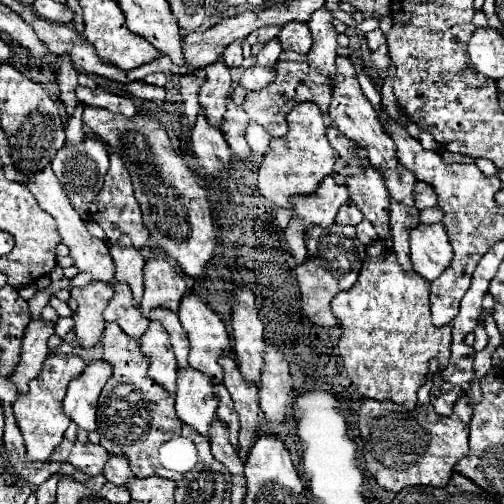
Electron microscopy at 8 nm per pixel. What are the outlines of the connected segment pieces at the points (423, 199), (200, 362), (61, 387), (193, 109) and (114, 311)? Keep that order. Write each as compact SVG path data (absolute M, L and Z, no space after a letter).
M418 182L416 188L414 188L414 200L416 200L416 208L418 210L424 210L424 208L430 208L430 206L436 206L436 192L430 184L424 184L424 182Z
M184 296L182 302L180 302L178 316L180 316L180 322L182 322L184 330L188 332L188 340L190 340L190 356L188 356L190 366L196 368L196 370L200 370L200 372L204 372L212 382L222 382L224 370L222 370L222 366L220 366L218 360L222 356L228 356L228 358L236 360L236 354L230 348L230 338L228 338L224 322L198 296Z
M50 354L44 360L42 372L28 384L30 392L26 396L18 396L12 404L16 422L24 434L26 444L26 460L48 460L54 452L54 448L62 442L64 432L70 424L70 420L62 414L62 400L66 396L66 388L70 380L80 376L84 372L86 364L76 354Z
M186 74L180 80L180 92L182 92L182 102L184 102L184 110L186 110L186 118L188 124L194 126L196 118L198 118L198 92L200 92L200 84L204 84L204 78L196 76L196 74Z
M116 282L114 298L104 311L104 320L116 322L134 340L138 340L148 328L148 320L140 314L138 308L134 308L132 292L128 292L128 286L124 282Z

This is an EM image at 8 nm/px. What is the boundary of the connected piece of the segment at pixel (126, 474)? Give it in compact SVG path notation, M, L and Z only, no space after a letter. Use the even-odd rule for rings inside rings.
M110 456L110 462L104 468L104 476L106 480L124 486L128 480L134 478L134 472L128 466L128 460L124 456Z

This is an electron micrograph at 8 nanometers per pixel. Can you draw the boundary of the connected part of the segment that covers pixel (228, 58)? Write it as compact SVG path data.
M236 40L232 44L228 44L228 48L224 50L224 62L226 66L240 66L242 64L242 42Z

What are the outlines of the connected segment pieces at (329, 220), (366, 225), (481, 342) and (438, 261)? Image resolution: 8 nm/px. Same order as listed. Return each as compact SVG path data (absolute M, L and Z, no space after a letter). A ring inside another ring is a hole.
M326 176L318 190L312 196L296 196L294 198L294 214L284 232L288 248L296 260L296 264L304 264L306 260L306 244L304 230L308 226L330 228L334 224L338 208L348 202L348 188L338 186L330 176Z
M362 220L362 222L356 226L356 234L358 234L358 238L362 240L362 244L366 244L366 246L378 240L378 234L376 234L374 226L372 226L368 220Z
M482 322L476 324L474 328L474 336L476 336L476 342L474 342L474 350L484 350L486 344L488 344L488 334L486 334L486 328Z
M418 224L410 234L410 258L414 270L426 278L436 280L448 268L454 252L442 224Z

